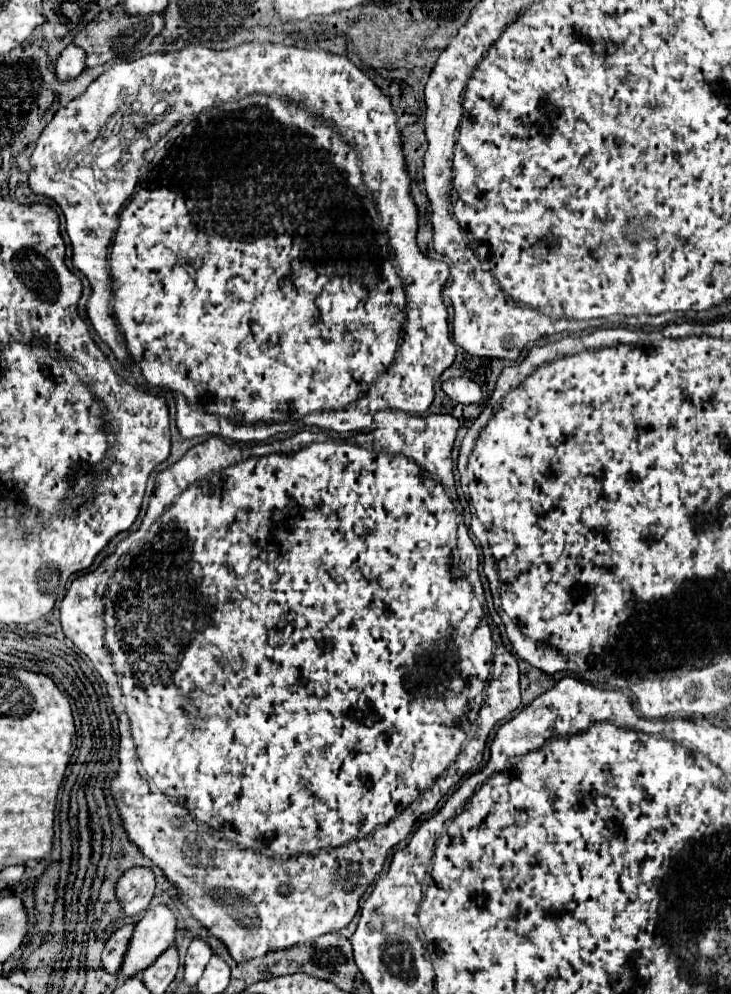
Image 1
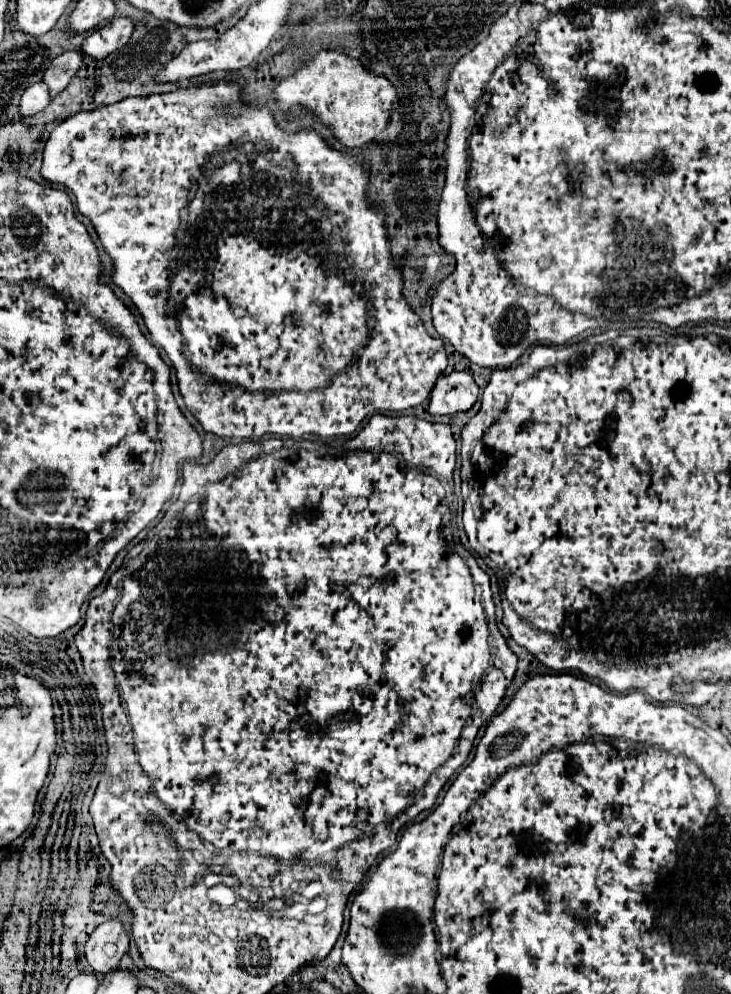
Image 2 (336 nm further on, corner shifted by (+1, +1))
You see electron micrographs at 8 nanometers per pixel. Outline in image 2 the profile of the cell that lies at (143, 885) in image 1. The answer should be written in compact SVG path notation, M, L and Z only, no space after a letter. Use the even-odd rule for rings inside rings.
M119 920L103 922L85 946L85 958L93 972L107 974L119 966L119 960L129 950L129 934Z

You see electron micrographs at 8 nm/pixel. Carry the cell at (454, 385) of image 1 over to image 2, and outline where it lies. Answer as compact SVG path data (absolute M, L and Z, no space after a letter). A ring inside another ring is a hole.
M469 372L441 376L429 398L429 414L457 414L469 410L479 396L479 386Z

